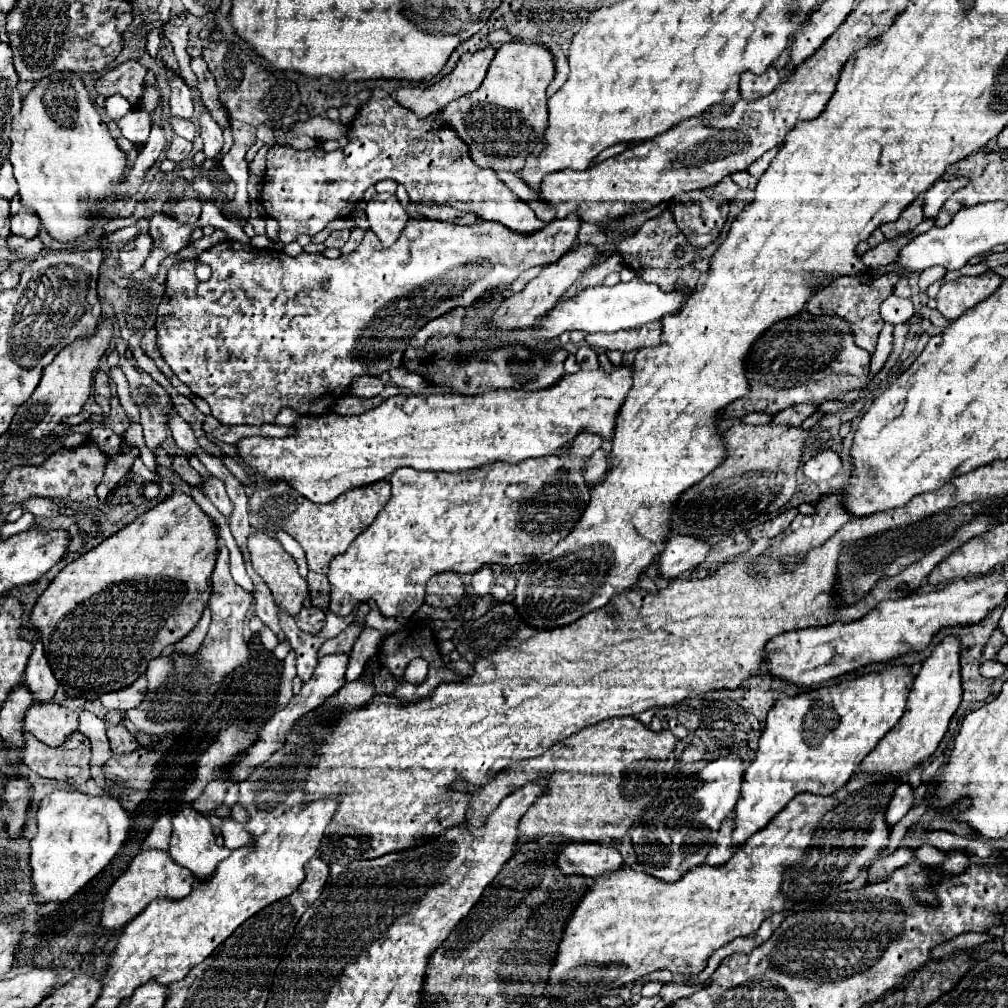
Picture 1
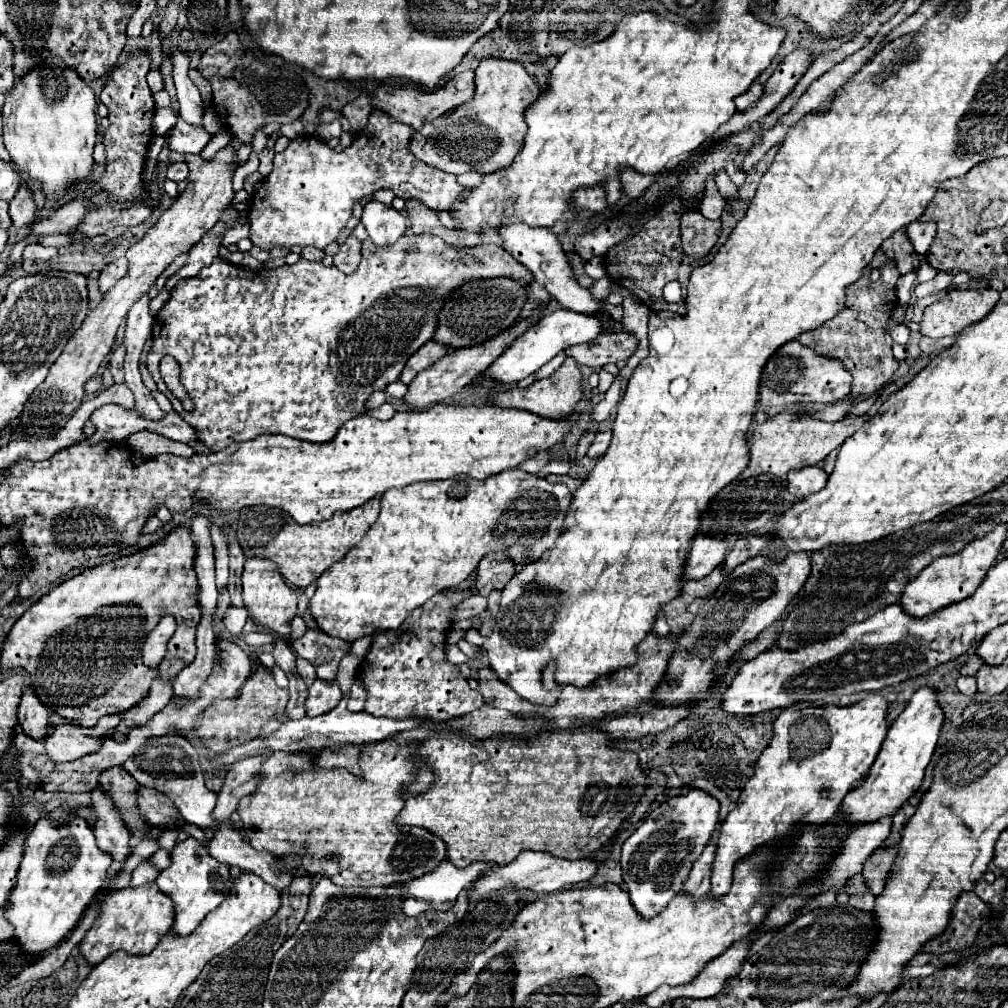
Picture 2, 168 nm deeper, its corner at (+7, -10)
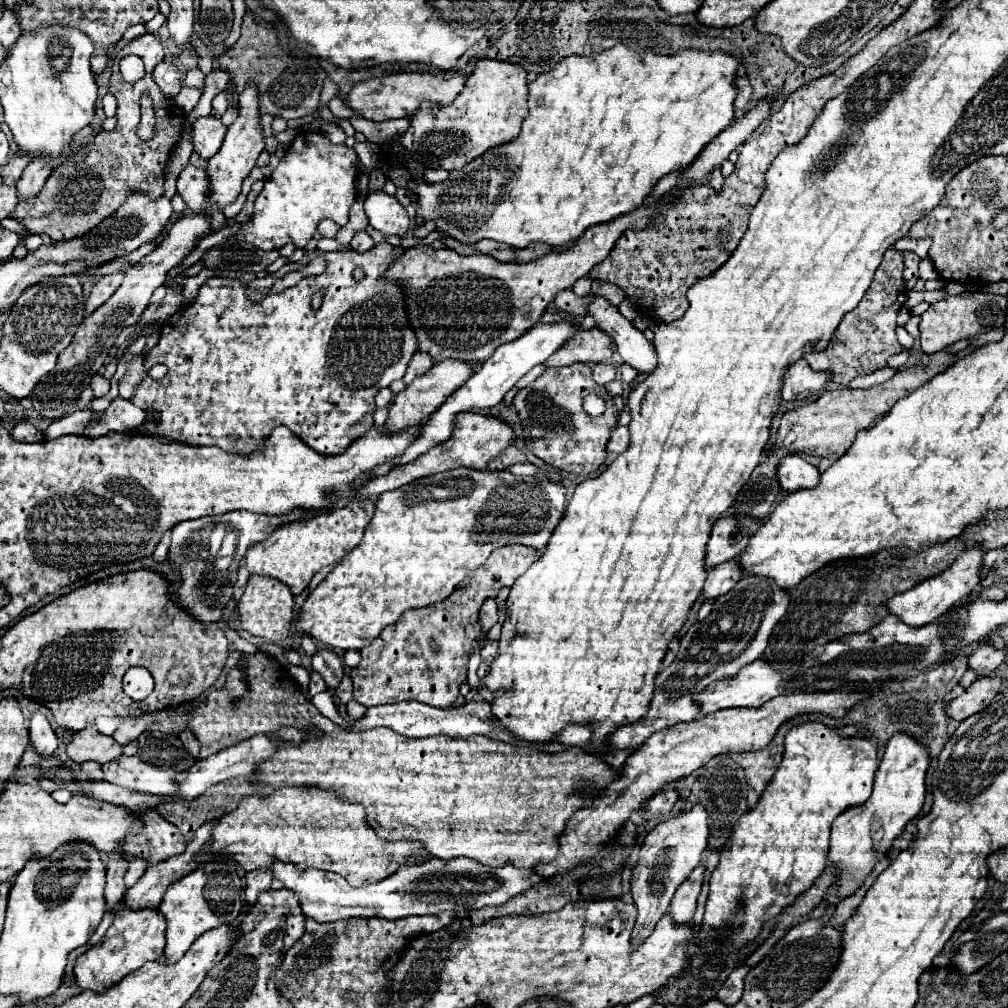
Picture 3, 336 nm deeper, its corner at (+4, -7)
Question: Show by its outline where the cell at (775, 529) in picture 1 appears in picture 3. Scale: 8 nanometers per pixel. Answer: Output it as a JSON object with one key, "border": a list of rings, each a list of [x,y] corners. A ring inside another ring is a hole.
{"border":[[[730,559],[714,569],[708,571],[708,579],[704,583],[704,597],[706,599],[716,599],[720,595],[726,595],[734,583],[742,577],[742,567],[738,559]]]}

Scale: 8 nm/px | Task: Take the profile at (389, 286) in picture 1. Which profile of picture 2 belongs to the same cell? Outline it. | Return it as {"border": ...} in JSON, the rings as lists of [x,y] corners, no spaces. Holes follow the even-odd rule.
{"border":[[[423,234],[423,236],[403,236],[399,238],[395,244],[391,246],[375,246],[369,238],[363,242],[363,260],[359,264],[359,268],[353,274],[343,274],[339,272],[337,266],[323,266],[321,262],[309,262],[305,258],[301,258],[297,264],[293,266],[281,266],[275,270],[249,270],[243,266],[235,266],[225,262],[223,258],[215,258],[215,262],[211,266],[201,268],[201,272],[195,278],[187,278],[183,282],[177,284],[177,288],[171,292],[171,298],[165,302],[165,306],[157,312],[155,316],[155,324],[153,324],[153,348],[147,356],[147,370],[151,372],[157,390],[163,392],[169,402],[173,404],[173,410],[177,414],[181,414],[181,418],[195,428],[197,440],[201,440],[209,450],[217,452],[227,448],[233,442],[245,442],[245,440],[253,440],[261,434],[285,434],[291,438],[299,438],[299,440],[307,440],[307,442],[331,442],[337,434],[337,430],[351,418],[365,414],[369,408],[365,406],[367,398],[371,396],[371,392],[375,390],[385,390],[387,384],[399,380],[403,366],[407,364],[407,360],[425,344],[431,340],[431,334],[435,332],[435,314],[439,314],[441,306],[443,306],[443,298],[447,298],[447,294],[451,294],[451,290],[459,288],[461,284],[475,280],[475,278],[495,278],[495,276],[507,276],[507,278],[519,278],[523,282],[531,282],[533,274],[523,268],[511,254],[507,254],[501,246],[475,246],[475,248],[455,248],[445,244],[439,236],[431,236],[431,234]],[[163,356],[173,356],[179,366],[181,366],[181,384],[185,386],[187,394],[191,396],[191,400],[195,402],[195,410],[187,412],[183,410],[183,404],[169,392],[169,388],[165,386],[161,374],[159,374],[159,362]]]}

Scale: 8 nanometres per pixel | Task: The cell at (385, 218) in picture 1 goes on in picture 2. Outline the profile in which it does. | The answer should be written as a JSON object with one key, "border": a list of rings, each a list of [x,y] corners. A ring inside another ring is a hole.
{"border":[[[371,200],[363,206],[361,222],[365,224],[369,238],[377,246],[395,244],[407,230],[405,216],[401,212],[397,212],[393,206],[385,206],[377,200]]]}

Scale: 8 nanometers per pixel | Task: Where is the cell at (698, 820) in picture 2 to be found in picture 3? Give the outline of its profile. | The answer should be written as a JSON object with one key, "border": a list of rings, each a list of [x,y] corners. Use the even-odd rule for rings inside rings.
{"border":[[[696,803],[690,811],[680,811],[676,817],[658,823],[640,843],[640,859],[632,869],[632,899],[638,907],[638,919],[634,925],[632,939],[642,943],[656,927],[660,917],[668,911],[670,899],[678,885],[690,875],[690,871],[700,863],[702,851],[708,847],[708,811],[704,805]]]}

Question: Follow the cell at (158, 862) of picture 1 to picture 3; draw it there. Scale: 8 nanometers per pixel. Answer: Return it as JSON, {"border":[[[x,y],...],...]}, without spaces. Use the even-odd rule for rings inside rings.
{"border":[[[128,907],[120,909],[114,917],[114,923],[106,931],[106,937],[76,959],[74,975],[76,975],[78,987],[80,989],[92,989],[92,991],[104,991],[106,987],[110,987],[112,983],[118,983],[122,977],[126,977],[134,969],[140,969],[144,963],[156,961],[164,953],[164,933],[166,933],[166,917],[158,909],[150,909],[150,907],[142,907],[138,911],[128,909]]]}

